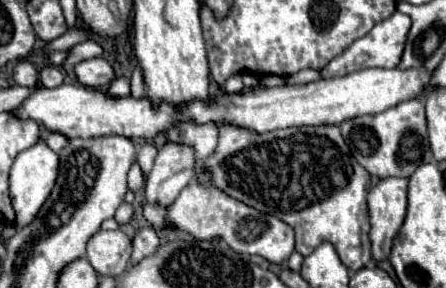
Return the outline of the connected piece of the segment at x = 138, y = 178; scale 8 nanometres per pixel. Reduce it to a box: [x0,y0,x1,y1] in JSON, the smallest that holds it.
[129,164,145,192]

